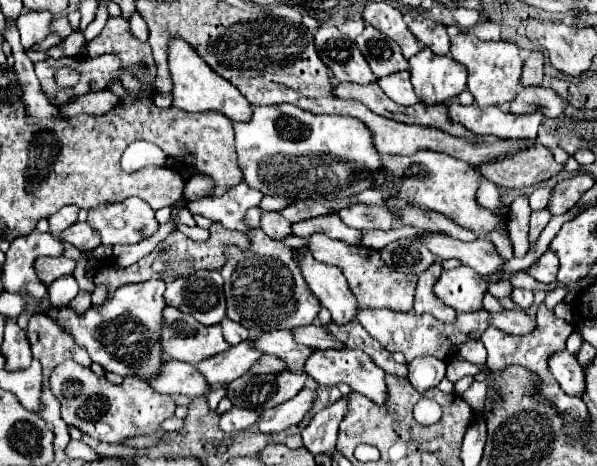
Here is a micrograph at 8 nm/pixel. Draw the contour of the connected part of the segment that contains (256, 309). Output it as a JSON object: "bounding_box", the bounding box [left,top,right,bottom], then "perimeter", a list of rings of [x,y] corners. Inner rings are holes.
{"bounding_box":[219,228,321,334],"perimeter":[[[251,228],[247,236],[247,250],[233,244],[223,250],[225,264],[219,272],[225,280],[227,318],[243,324],[251,334],[261,334],[265,330],[291,330],[311,324],[321,308],[321,302],[301,278],[301,272],[293,262],[293,252],[279,240],[265,236],[259,228]]]}

